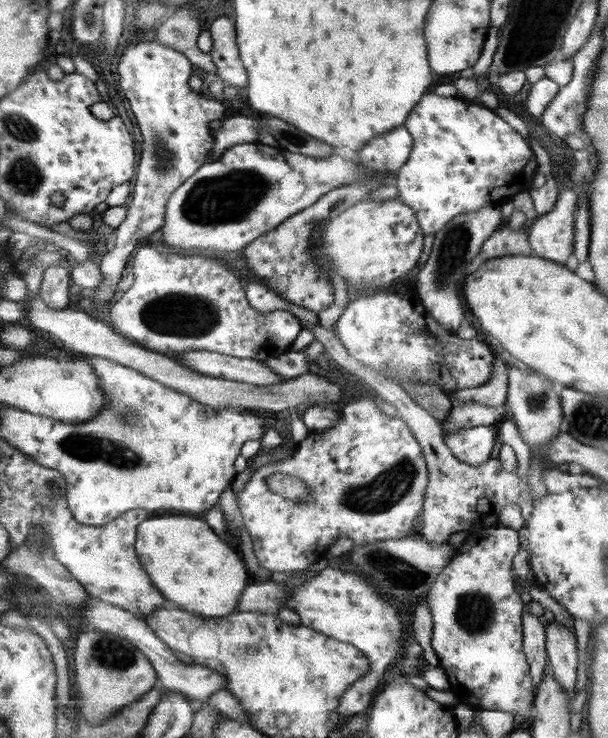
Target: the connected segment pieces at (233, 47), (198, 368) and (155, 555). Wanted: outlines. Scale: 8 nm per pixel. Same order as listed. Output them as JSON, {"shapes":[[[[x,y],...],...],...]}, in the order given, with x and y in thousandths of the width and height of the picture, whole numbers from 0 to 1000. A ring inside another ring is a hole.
{"shapes":[[[[359,24],[345,35],[350,65],[344,72],[355,88],[355,103],[372,114],[388,119],[406,117],[408,99],[393,79],[390,65],[390,43],[383,30],[375,24]]],[[[309,476],[293,489],[329,507],[419,520],[424,523],[465,519],[469,516],[456,505],[434,495],[429,486],[414,488],[362,480],[360,477]]],[[[329,699],[238,702],[225,715],[222,747],[250,791],[263,799],[273,814],[280,816],[281,822],[334,836],[359,837],[387,829],[395,806],[405,793],[413,790],[401,770],[398,752],[385,747],[370,732],[355,726]]]]}

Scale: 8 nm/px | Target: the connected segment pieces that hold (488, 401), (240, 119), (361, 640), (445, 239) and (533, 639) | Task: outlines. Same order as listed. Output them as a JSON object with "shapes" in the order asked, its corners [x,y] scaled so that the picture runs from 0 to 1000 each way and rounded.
{"shapes":[[[[816,481],[801,519],[747,531],[748,546],[789,546],[801,551],[829,549],[834,543],[836,505],[829,489]]],[[[382,157],[368,161],[363,175],[345,176],[350,194],[337,220],[344,221],[362,214],[372,202],[382,201],[387,195],[428,192],[424,190],[428,172],[428,163],[414,163],[408,157]]],[[[538,767],[520,780],[485,794],[469,821],[493,833],[497,847],[584,875],[605,893],[609,908],[561,943],[554,963],[563,970],[579,970],[610,957],[638,900],[655,889],[658,881],[658,827],[651,818],[630,813],[628,806],[615,802],[605,789],[589,778],[559,775]]],[[[801,276],[781,286],[762,287],[747,293],[740,302],[734,302],[734,306],[727,308],[714,321],[712,339],[702,352],[702,356],[684,370],[683,374],[683,397],[692,407],[697,417],[707,424],[707,428],[719,434],[727,444],[750,450],[752,444],[760,439],[763,434],[763,415],[760,415],[760,407],[753,405],[753,385],[763,381],[766,371],[763,364],[768,359],[775,358],[776,348],[788,344],[796,327],[827,302],[831,302],[826,294],[824,276]]],[[[872,829],[859,833],[860,877],[872,913],[877,921],[877,939],[883,939],[883,930],[891,924],[896,905],[901,904],[901,888],[896,874],[896,848],[882,835]]]]}

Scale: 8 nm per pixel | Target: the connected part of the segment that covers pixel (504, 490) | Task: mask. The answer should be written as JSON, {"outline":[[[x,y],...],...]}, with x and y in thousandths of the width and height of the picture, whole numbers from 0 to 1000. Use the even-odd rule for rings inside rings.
{"outline":[[[526,438],[512,446],[521,462],[531,466],[536,480],[553,491],[569,505],[594,512],[599,526],[605,531],[645,547],[656,557],[658,565],[676,580],[681,593],[691,600],[704,636],[704,654],[697,669],[694,688],[694,729],[711,740],[730,738],[740,725],[773,718],[783,709],[791,709],[804,696],[821,698],[832,684],[855,684],[865,679],[875,679],[868,664],[868,641],[832,640],[826,625],[806,619],[799,627],[786,634],[763,629],[738,610],[729,595],[727,572],[714,566],[701,554],[688,549],[681,541],[645,512],[620,505],[613,499],[590,492],[569,470],[561,465],[556,454],[533,444]]]}

